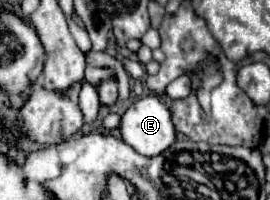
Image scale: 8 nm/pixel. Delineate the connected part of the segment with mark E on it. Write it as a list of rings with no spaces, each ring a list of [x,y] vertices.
[[[156,95],[132,103],[132,107],[122,115],[120,133],[124,143],[146,157],[160,155],[176,141],[172,113]]]

